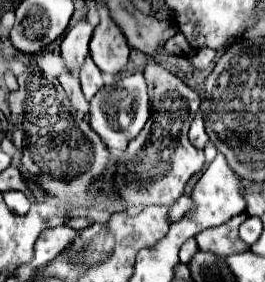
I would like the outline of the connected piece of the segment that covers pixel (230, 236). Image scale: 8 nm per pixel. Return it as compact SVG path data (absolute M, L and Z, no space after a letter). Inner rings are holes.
M243 212L239 216L235 216L235 218L231 218L229 222L225 222L223 226L199 232L195 236L199 248L205 250L205 252L219 254L219 256L231 256L231 254L239 254L239 252L249 250L249 246L237 234L241 222L246 220L247 217L248 215Z

